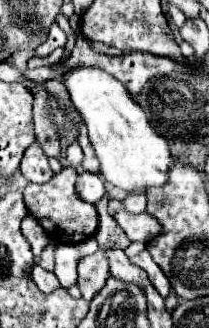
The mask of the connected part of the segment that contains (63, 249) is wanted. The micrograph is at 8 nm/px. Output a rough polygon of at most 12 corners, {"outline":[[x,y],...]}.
{"outline":[[93,237],[61,243],[55,275],[65,289],[77,283],[79,249],[97,249]]}

